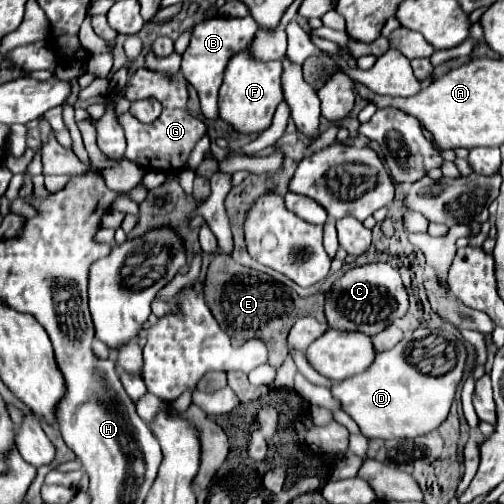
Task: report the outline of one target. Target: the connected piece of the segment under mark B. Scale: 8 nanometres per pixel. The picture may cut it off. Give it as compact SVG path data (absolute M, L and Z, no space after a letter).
M215 16L215 18L207 18L199 22L197 26L193 26L191 42L183 54L181 74L185 76L187 82L191 82L197 88L199 98L201 98L201 112L205 118L209 120L217 118L217 92L223 80L225 66L235 52L241 52L253 40L255 32L257 32L257 24L255 20L251 20L251 16L245 16L245 18Z

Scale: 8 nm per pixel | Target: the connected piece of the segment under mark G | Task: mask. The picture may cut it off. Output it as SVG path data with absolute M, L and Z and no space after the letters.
M165 108L161 116L149 124L139 122L131 112L119 114L117 122L121 124L127 140L125 158L139 164L145 170L181 170L187 164L189 154L199 142L199 138L207 132L207 124L201 118L191 116L187 110L179 108Z

